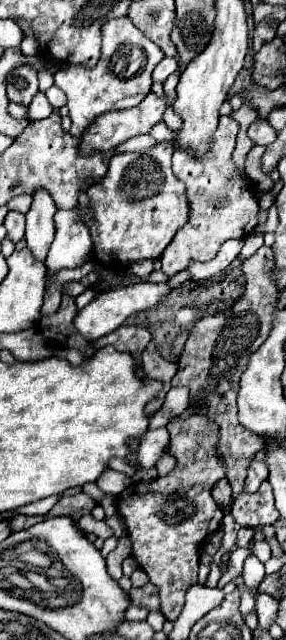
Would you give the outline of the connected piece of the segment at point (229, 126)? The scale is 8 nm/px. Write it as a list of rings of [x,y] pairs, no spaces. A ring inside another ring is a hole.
[[[219,117],[211,149],[205,153],[205,157],[193,159],[193,153],[189,149],[175,149],[173,153],[173,173],[187,185],[191,215],[189,223],[173,237],[173,243],[161,255],[161,271],[167,277],[173,277],[175,273],[187,269],[191,261],[213,259],[227,239],[243,239],[247,231],[257,225],[259,203],[255,199],[255,185],[235,175],[235,163],[231,159],[237,131],[237,121],[233,121],[231,117]]]

